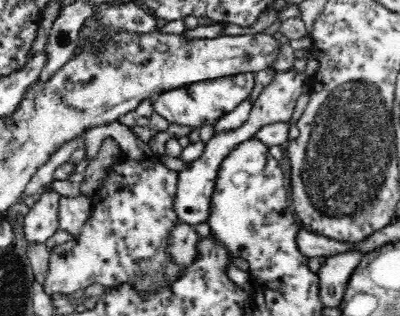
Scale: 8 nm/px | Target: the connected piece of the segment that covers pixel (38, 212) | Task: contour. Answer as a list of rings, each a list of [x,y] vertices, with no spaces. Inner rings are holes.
[[[52,182],[46,185],[38,201],[29,208],[23,220],[23,231],[29,242],[46,242],[59,228],[59,206],[61,194],[52,189]]]

